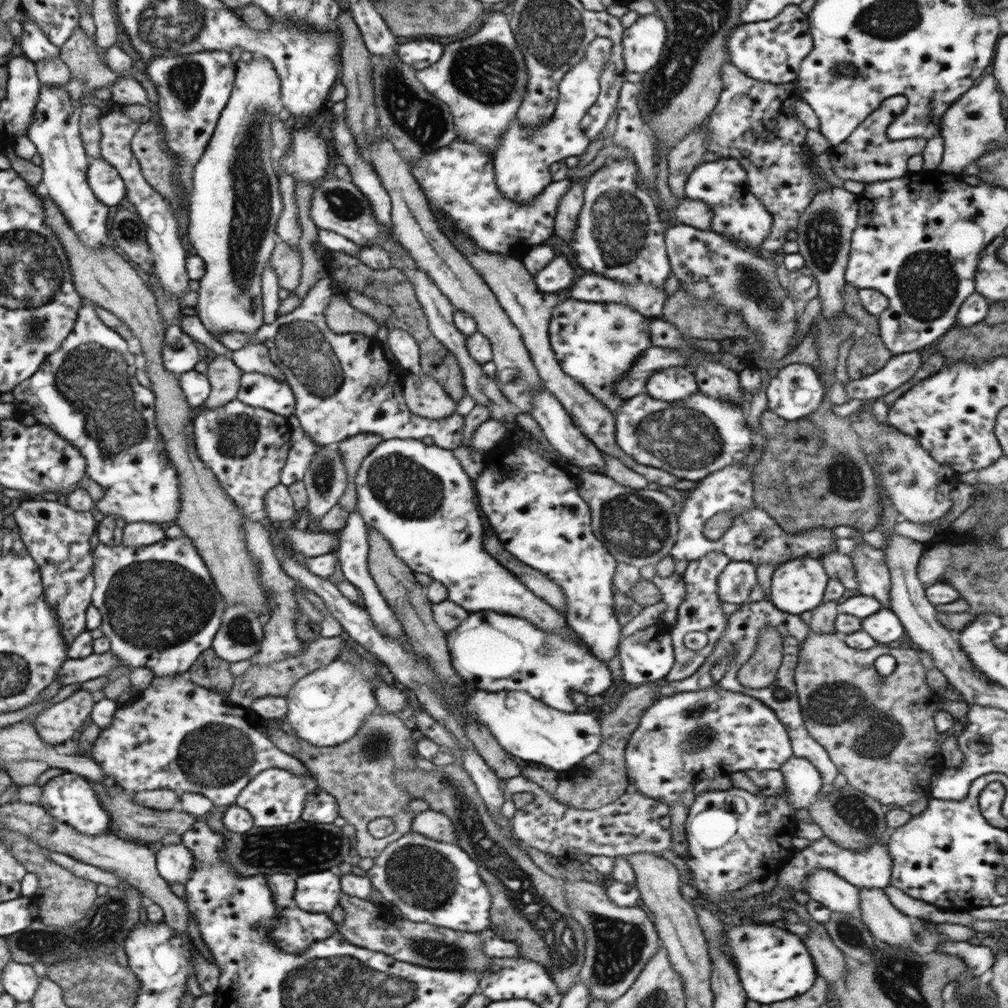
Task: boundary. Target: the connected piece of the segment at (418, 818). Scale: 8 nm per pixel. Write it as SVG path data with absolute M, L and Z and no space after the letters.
M431 808L414 815L411 831L431 838L457 845L457 838L453 822L444 813Z

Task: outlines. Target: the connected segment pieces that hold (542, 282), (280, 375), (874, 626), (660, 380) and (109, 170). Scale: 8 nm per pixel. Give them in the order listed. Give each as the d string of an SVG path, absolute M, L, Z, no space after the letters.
M566 256L554 257L542 270L539 270L534 280L542 292L556 293L558 290L570 288L577 279L576 270Z
M250 339L241 349L233 353L230 358L239 365L243 372L259 372L272 375L275 379L286 381L284 373L270 362L268 347L258 339Z
M890 608L862 619L862 630L867 632L878 644L886 645L904 636L905 628L897 614Z
M680 366L653 374L646 383L647 394L656 400L676 402L699 392L694 374Z
M101 156L89 158L87 181L90 182L90 188L95 196L108 207L116 206L120 200L124 200L124 196L127 196L123 178Z

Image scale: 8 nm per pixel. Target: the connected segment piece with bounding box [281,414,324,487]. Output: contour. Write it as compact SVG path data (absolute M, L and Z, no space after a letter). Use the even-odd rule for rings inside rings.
M294 414L289 417L291 426L291 446L289 456L281 472L281 483L289 487L296 481L302 481L308 465L316 458L318 450L323 445L316 444L308 438L301 427L298 417Z

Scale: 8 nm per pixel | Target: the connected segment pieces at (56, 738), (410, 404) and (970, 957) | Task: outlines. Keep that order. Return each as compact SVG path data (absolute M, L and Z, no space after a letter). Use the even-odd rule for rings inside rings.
M79 690L66 700L45 709L34 721L32 726L38 736L53 747L72 738L86 722L88 714L94 706L94 694Z
M424 373L410 374L403 385L403 397L410 412L432 420L449 417L457 402L434 378Z
M946 939L941 946L941 952L959 956L966 963L969 972L975 971L977 974L984 974L991 970L995 955L992 954L990 947L971 945L968 941Z

